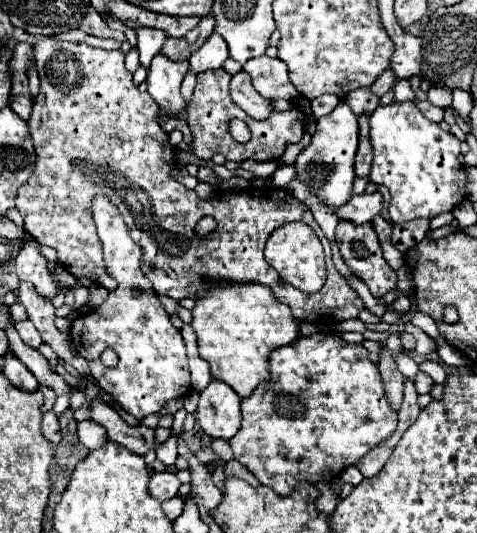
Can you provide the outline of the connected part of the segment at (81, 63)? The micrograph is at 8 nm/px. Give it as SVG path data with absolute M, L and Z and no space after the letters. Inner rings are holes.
M38 37L34 41L34 59L40 75L40 91L34 97L28 129L36 149L36 165L32 177L18 189L16 207L24 217L24 231L30 233L38 243L56 249L58 259L68 269L68 273L72 273L76 279L88 277L110 291L110 277L104 269L100 241L96 237L94 221L90 215L92 197L96 193L108 193L108 197L112 197L112 203L116 203L118 209L124 211L128 231L142 249L142 273L152 281L154 291L158 295L168 295L176 301L184 297L196 299L204 281L238 285L262 283L272 289L274 297L280 303L286 303L292 309L292 315L298 321L340 323L344 319L358 317L358 313L364 309L362 299L354 289L348 287L346 279L336 271L332 263L330 241L314 221L310 209L304 203L300 205L300 201L296 201L288 189L278 187L264 189L246 187L240 191L218 189L216 195L204 201L194 193L194 189L186 189L176 179L172 179L170 171L176 165L176 149L168 143L168 133L164 133L156 121L160 113L162 115L166 113L158 109L156 101L152 101L148 93L140 93L138 87L132 83L132 73L128 73L124 67L122 51L104 51L90 47L86 43ZM206 215L212 215L218 227L206 239L198 239L194 235L194 227ZM290 221L308 221L324 245L328 279L322 291L314 295L302 293L292 285L284 283L276 269L272 269L264 259L264 245L268 237L274 233L274 229Z

